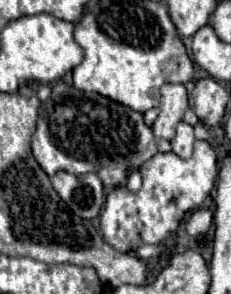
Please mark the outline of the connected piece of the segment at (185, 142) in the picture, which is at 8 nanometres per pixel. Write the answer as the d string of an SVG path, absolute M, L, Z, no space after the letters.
M180 121L178 127L176 127L176 137L172 139L172 151L182 157L182 159L188 159L192 155L192 147L194 147L194 129L192 125Z

